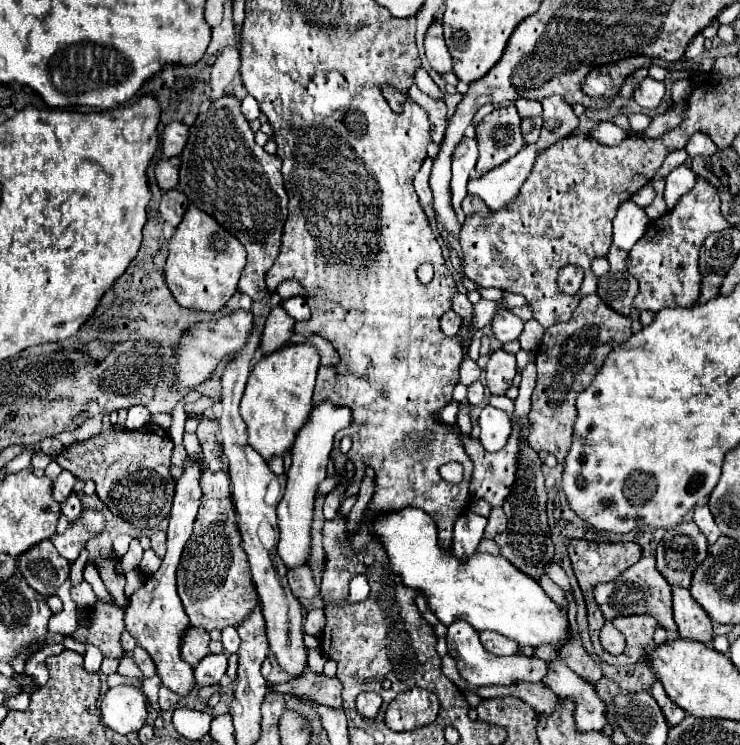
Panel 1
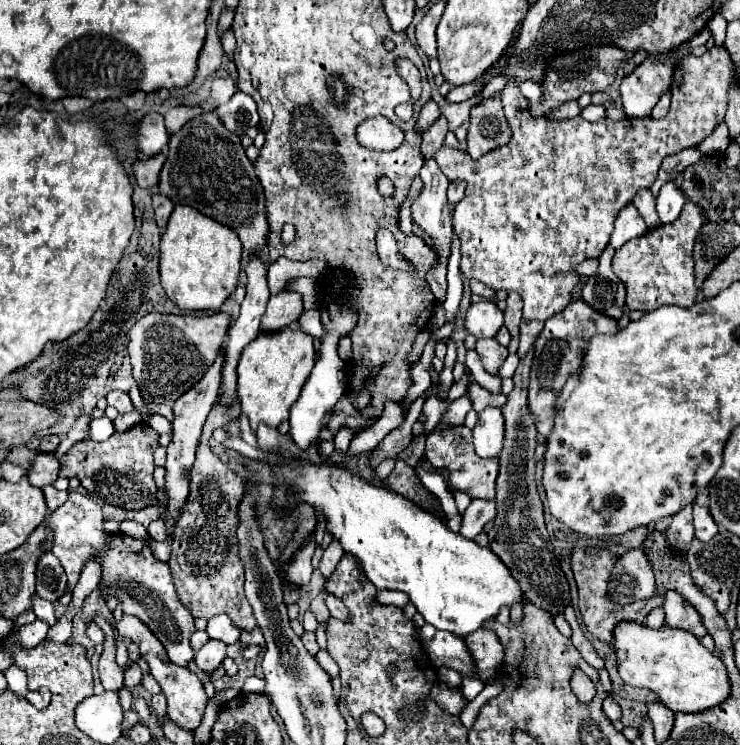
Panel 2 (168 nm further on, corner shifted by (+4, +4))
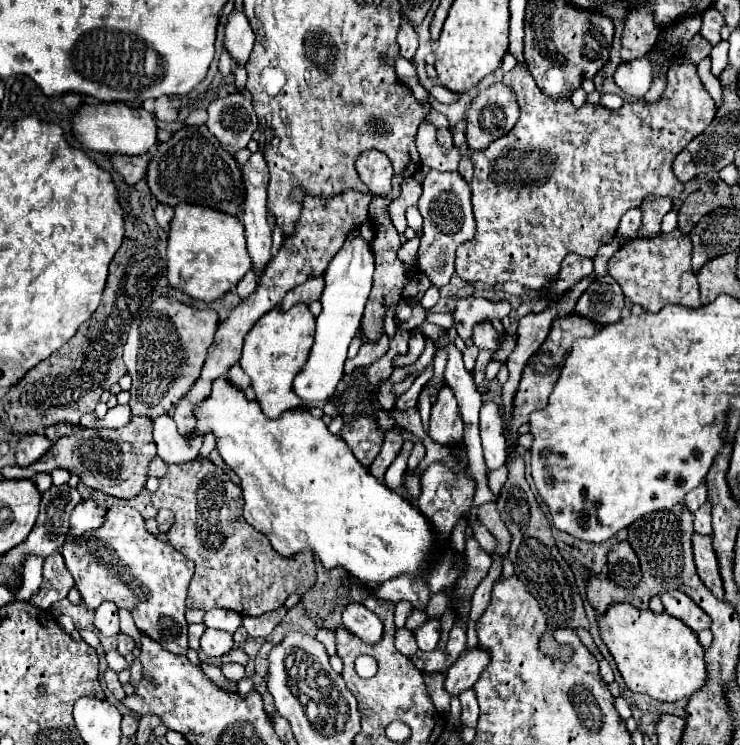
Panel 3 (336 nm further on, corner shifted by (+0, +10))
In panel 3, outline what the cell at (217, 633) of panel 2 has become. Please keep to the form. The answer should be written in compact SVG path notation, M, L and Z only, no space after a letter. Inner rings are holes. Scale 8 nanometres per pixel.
M214 608L208 610L204 614L204 624L208 628L218 628L218 630L226 630L226 632L236 632L238 626L242 622L242 616L232 612L232 610L224 610L224 608Z

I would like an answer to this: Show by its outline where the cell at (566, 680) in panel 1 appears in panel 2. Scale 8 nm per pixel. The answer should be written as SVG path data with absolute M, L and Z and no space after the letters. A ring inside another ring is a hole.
M608 696L604 702L602 702L602 710L604 710L604 714L614 722L614 720L620 720L620 706L618 706L618 702L612 698L612 696Z

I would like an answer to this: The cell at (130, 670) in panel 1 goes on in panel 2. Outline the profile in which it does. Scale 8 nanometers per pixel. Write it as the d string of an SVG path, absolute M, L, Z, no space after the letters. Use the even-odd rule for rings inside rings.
M132 662L130 668L126 670L124 686L126 686L126 688L134 688L134 686L138 686L140 682L142 682L142 670L140 670L140 666L138 666L136 662Z

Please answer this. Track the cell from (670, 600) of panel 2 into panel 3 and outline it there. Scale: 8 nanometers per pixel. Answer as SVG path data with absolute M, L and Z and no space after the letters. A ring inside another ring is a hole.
M670 590L670 592L664 592L660 598L662 598L666 614L672 614L674 618L682 620L694 632L710 628L710 618L702 612L700 606L696 606L696 602L684 596L684 592Z

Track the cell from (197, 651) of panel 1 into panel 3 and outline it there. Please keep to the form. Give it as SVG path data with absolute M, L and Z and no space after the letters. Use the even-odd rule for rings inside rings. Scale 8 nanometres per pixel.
M112 506L106 514L104 528L88 532L86 536L82 536L82 540L78 544L66 542L62 546L62 556L66 560L66 568L72 574L84 604L90 610L96 610L104 600L110 600L118 608L126 608L132 614L132 618L142 634L156 640L168 652L186 654L186 650L188 650L188 634L186 634L188 622L184 618L184 612L186 612L184 602L186 602L188 584L190 584L192 574L194 574L194 564L184 554L176 552L176 548L172 548L170 542L162 542L162 540L158 540L158 536L152 536L144 528L144 518L138 510L134 510L130 506Z

